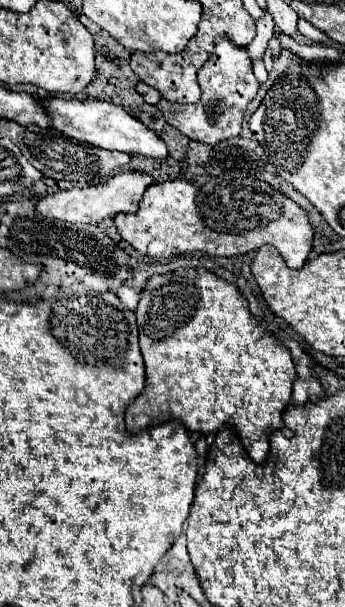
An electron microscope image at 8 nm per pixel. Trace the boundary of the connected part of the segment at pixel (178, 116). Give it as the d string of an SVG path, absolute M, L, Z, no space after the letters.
M216 39L212 59L197 71L197 81L202 89L202 99L194 105L178 105L166 99L158 101L158 109L166 121L174 125L182 135L200 143L220 143L234 139L242 133L242 119L246 107L256 97L260 85L252 73L252 63L246 57L246 48L236 47L228 39Z

